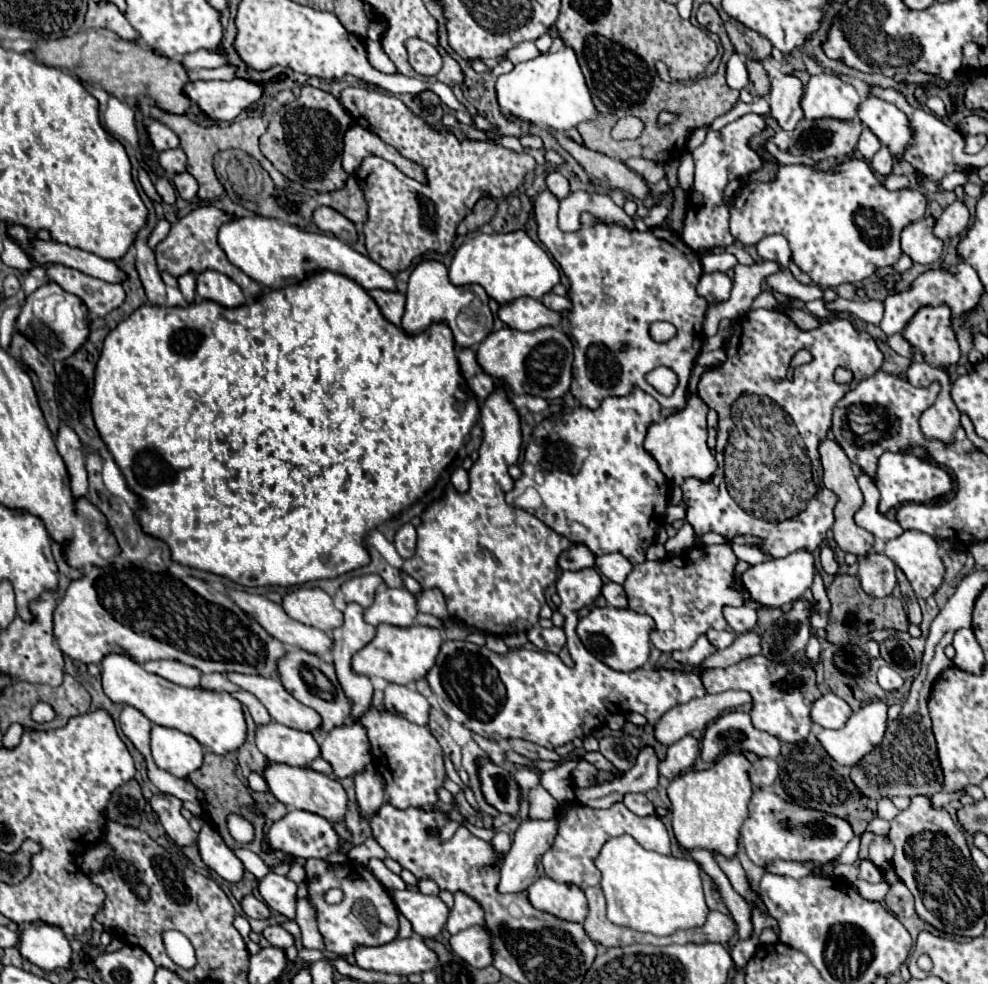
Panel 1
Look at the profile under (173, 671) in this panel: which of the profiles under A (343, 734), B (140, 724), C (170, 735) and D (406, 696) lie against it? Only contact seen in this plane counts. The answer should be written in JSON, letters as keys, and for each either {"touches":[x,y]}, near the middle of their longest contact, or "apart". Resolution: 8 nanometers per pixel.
{"A":"apart","B":"apart","C":"apart","D":"apart"}

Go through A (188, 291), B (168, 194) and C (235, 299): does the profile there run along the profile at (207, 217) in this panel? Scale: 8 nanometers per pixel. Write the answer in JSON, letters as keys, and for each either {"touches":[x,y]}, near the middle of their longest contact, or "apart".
{"A":{"touches":[186,274]},"B":"apart","C":{"touches":[229,278]}}

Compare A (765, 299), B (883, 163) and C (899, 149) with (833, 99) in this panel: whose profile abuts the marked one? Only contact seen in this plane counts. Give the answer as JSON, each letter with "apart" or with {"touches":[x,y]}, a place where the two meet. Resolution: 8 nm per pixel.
{"A":"apart","B":"apart","C":{"touches":[857,109]}}

